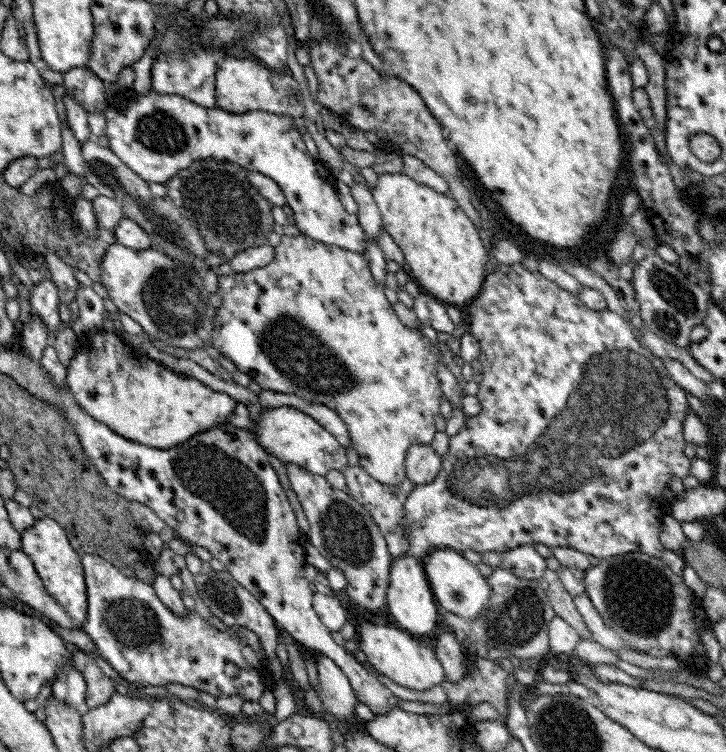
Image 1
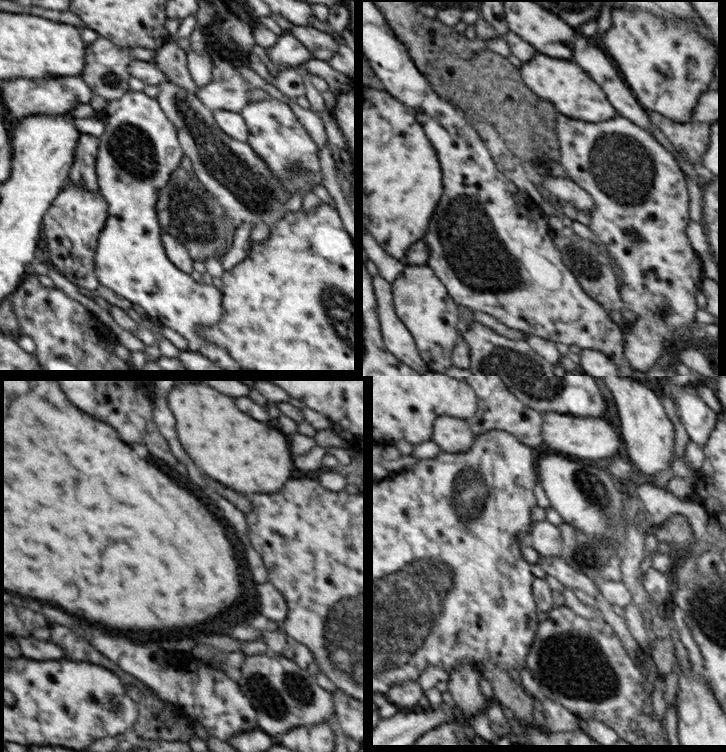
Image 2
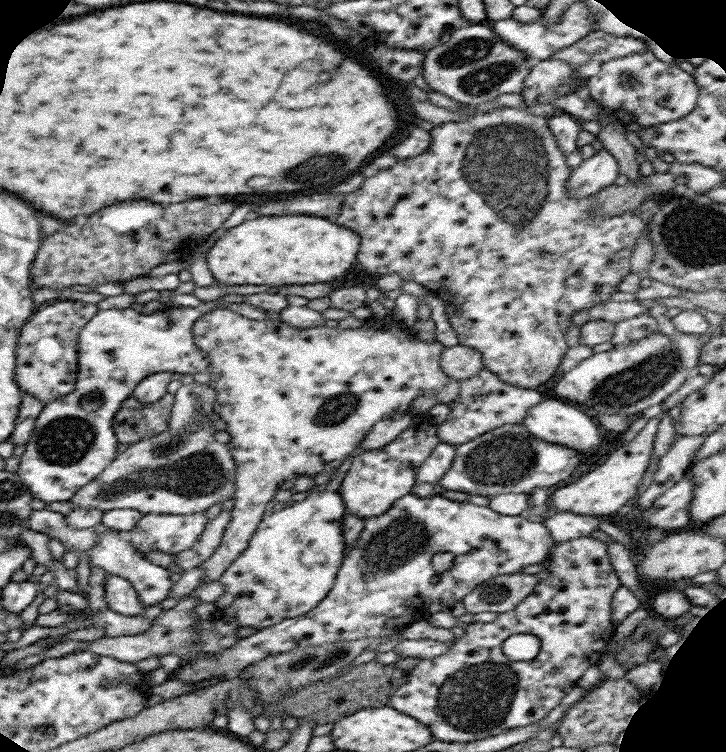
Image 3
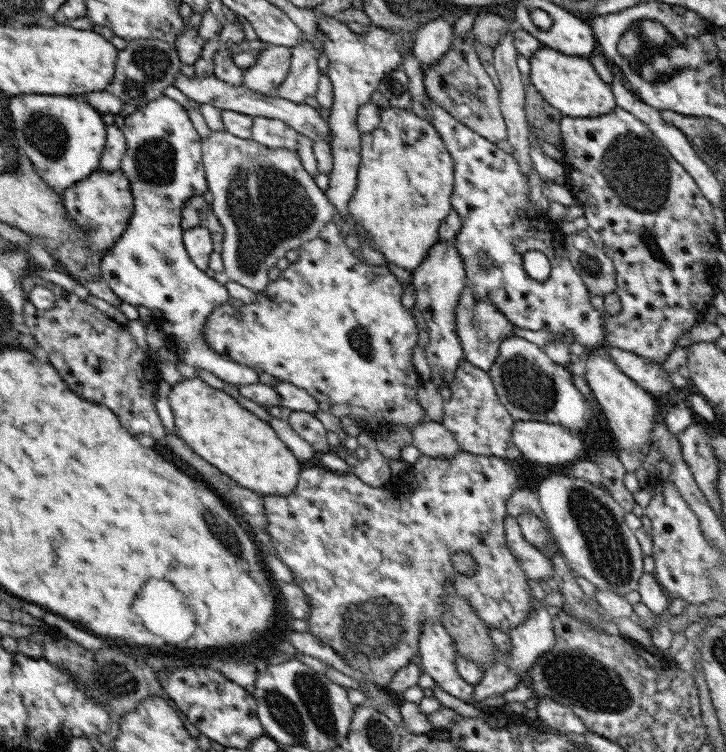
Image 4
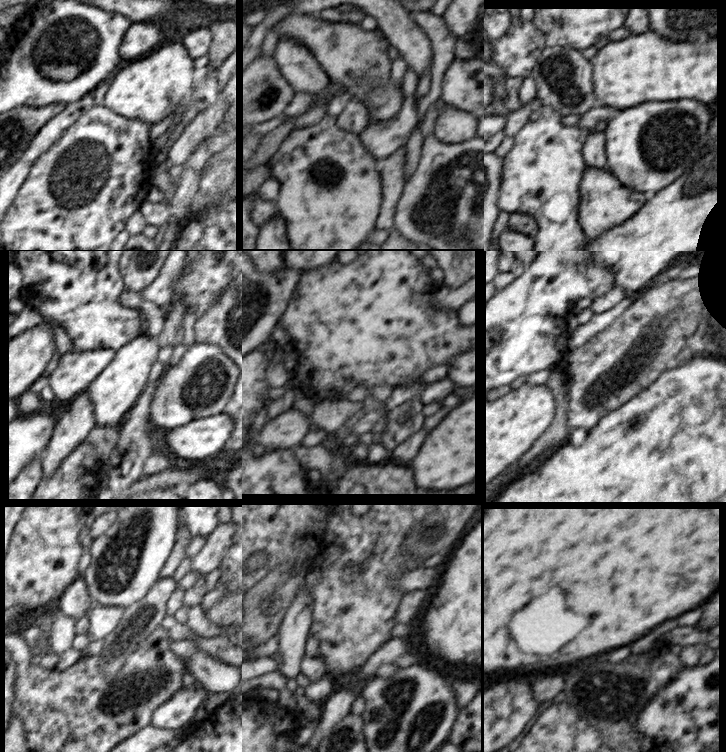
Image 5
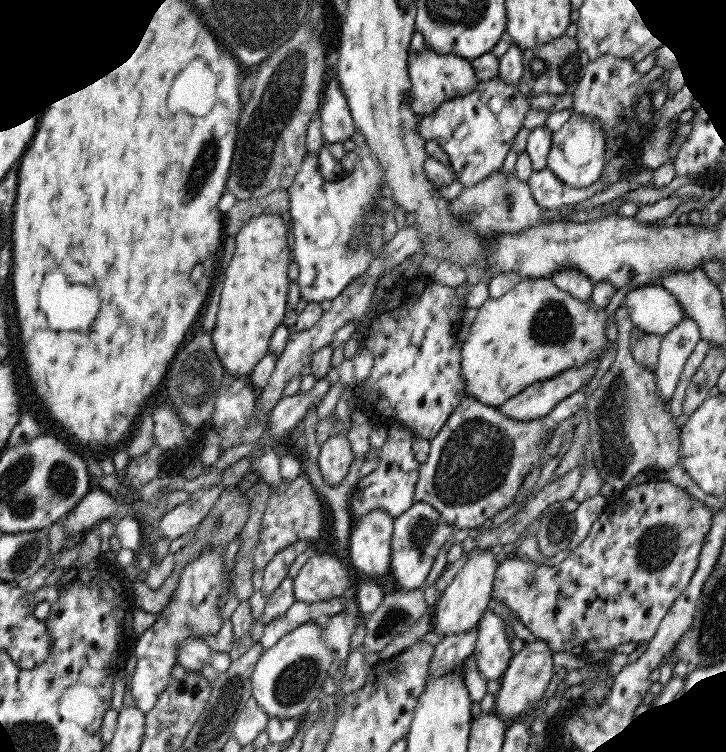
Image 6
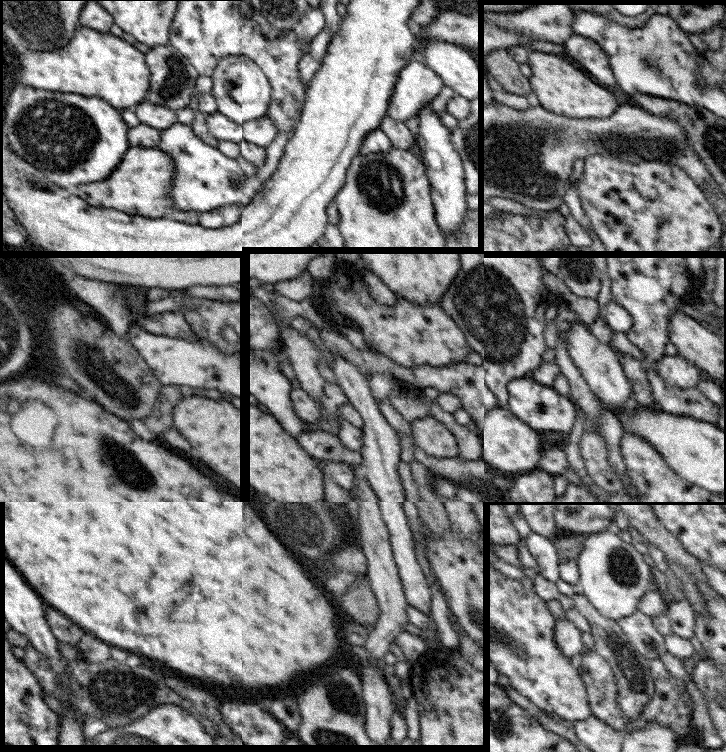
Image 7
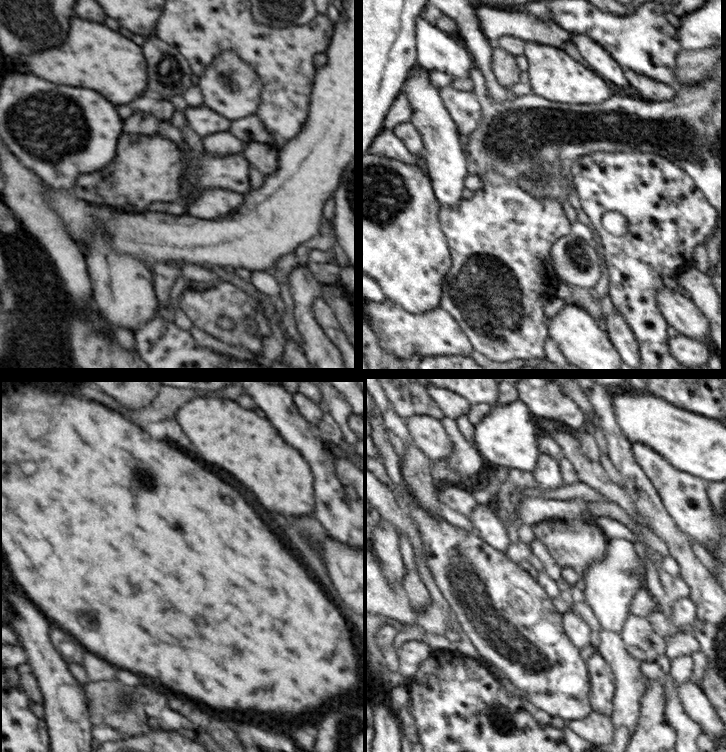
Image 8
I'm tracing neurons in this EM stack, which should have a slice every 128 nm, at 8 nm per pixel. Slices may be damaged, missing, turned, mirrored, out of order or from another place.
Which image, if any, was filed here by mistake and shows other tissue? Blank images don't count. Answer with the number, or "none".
none

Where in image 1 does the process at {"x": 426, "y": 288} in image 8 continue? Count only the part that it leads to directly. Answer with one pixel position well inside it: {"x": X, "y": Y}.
{"x": 142, "y": 401}

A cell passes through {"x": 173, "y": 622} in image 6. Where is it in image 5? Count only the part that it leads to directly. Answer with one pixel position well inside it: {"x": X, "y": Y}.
{"x": 174, "y": 715}

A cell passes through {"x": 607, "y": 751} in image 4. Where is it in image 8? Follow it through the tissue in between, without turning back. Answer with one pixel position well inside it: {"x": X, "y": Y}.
{"x": 599, "y": 729}

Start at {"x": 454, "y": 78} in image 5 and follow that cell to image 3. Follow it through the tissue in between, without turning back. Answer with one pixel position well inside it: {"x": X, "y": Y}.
{"x": 121, "y": 597}

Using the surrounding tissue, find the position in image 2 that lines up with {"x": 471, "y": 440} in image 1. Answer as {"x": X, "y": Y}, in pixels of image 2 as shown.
{"x": 427, "y": 482}

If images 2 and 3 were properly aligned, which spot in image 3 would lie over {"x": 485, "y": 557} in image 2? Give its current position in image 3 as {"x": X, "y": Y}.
{"x": 560, "y": 279}

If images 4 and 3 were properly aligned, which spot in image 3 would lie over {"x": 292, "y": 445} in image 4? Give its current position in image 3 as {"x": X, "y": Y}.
{"x": 340, "y": 279}

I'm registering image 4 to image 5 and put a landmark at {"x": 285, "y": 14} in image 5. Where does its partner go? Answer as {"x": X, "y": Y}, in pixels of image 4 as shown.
{"x": 440, "y": 16}

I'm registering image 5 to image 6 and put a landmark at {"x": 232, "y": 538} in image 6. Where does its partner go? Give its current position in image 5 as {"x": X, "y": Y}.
{"x": 264, "y": 565}

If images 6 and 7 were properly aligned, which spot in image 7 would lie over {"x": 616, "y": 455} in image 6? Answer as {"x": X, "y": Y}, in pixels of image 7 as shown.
{"x": 539, "y": 183}

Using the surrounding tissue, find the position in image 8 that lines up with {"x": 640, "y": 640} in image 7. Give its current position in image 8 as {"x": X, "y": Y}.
{"x": 639, "y": 639}

